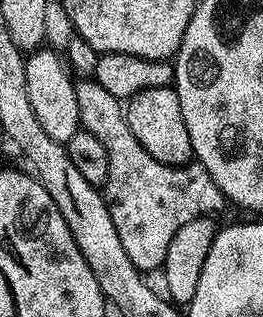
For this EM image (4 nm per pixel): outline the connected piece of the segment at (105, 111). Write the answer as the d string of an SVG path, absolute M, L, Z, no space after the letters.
M95 79L77 80L76 94L82 128L95 135L102 147L106 147L106 155L110 155L110 175L102 192L110 219L114 219L114 231L118 231L118 239L122 239L122 248L136 269L159 270L174 234L190 223L190 219L216 215L226 205L224 193L218 183L210 179L210 171L198 163L167 165L154 159L154 155L134 139L121 98L110 95Z

